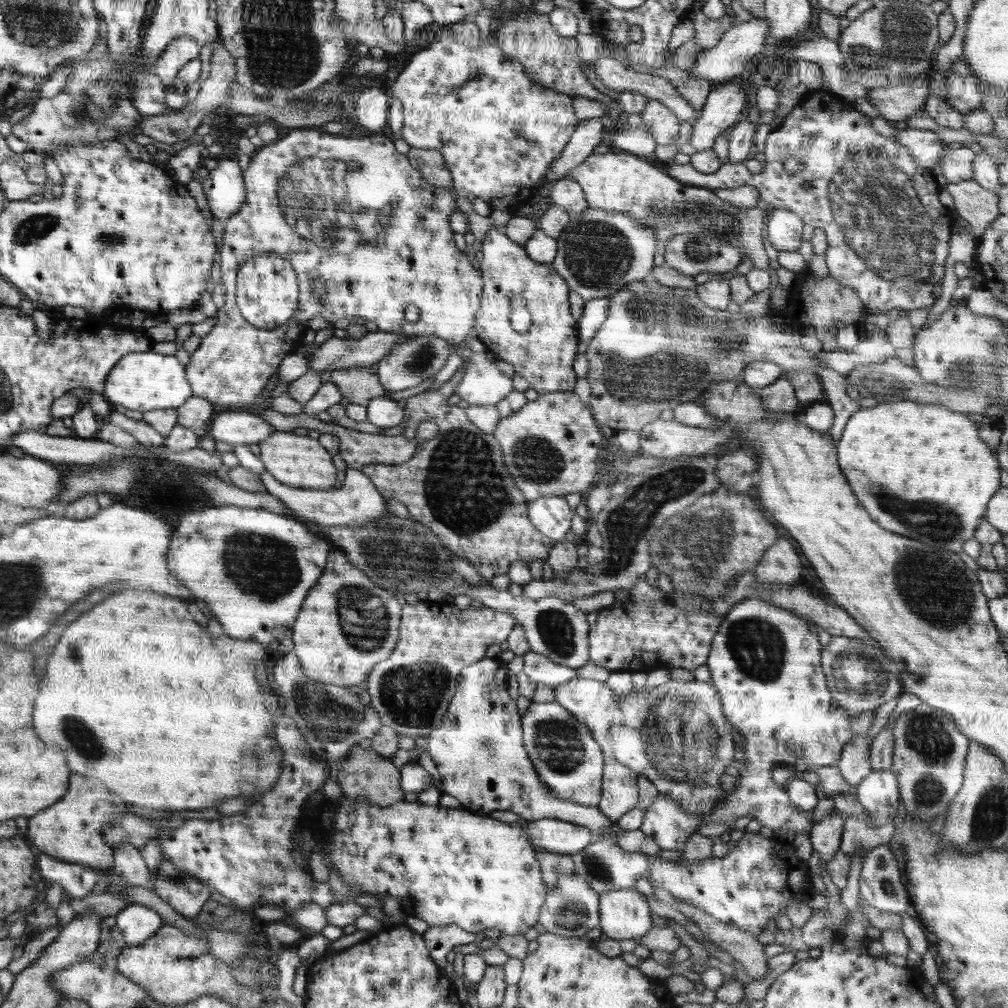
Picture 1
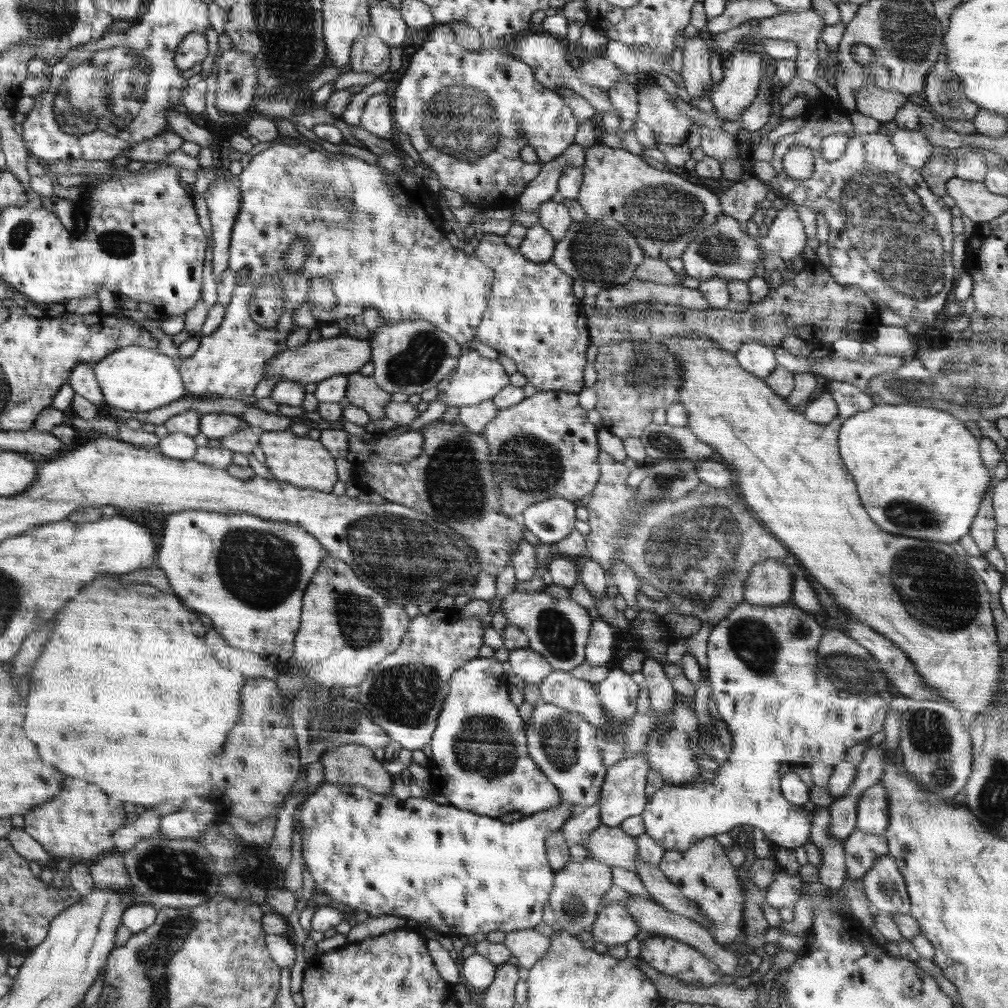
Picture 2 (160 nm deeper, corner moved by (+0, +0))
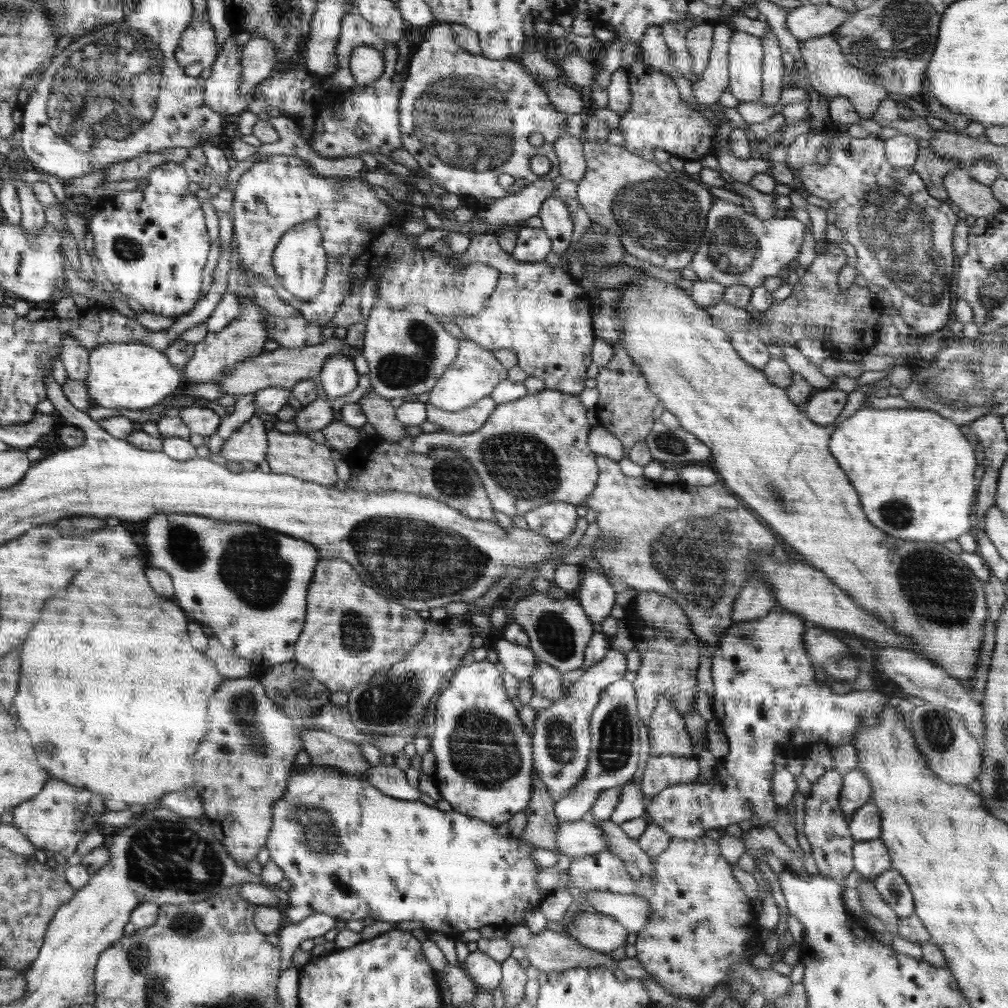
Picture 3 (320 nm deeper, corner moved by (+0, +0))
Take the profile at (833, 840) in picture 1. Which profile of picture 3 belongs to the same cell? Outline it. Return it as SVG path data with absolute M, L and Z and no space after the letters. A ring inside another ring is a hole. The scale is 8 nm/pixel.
M857 767L848 771L843 775L843 785L840 791L839 803L846 824L850 824L852 815L863 804L871 801L871 784L862 772L862 769Z

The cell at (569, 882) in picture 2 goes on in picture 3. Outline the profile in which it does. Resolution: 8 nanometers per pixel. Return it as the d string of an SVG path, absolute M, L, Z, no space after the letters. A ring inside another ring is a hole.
M705 835L698 836L698 838L694 838L694 840L671 840L669 845L657 857L653 857L652 859L654 867L653 873L650 876L642 874L640 878L635 880L626 872L626 863L619 856L614 856L610 851L597 852L596 854L586 855L580 858L575 857L568 865L568 868L566 868L569 874L569 880L567 880L566 890L561 891L561 893L572 895L575 904L579 907L583 904L585 906L587 905L585 896L587 892L590 891L610 891L618 894L635 894L636 896L641 896L648 903L649 909L651 910L651 920L646 922L637 932L637 940L635 943L637 954L635 957L639 960L640 964L642 964L646 973L648 973L649 976L653 976L653 978L657 980L657 984L664 988L668 994L674 996L674 998L696 1001L698 998L708 997L708 994L710 994L720 982L731 982L729 980L730 969L732 969L739 960L743 960L743 958L748 959L745 957L748 942L750 942L752 938L760 936L760 929L762 928L757 921L757 913L752 908L752 899L746 895L740 883L732 876L731 863L721 855L718 841L707 838Z

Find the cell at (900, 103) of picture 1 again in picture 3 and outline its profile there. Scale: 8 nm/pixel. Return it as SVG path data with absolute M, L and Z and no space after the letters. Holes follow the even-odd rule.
M830 35L799 41L799 49L801 58L805 60L805 70L810 84L829 102L834 96L845 96L860 117L869 119L876 112L882 99L888 97L888 90L873 82L867 72L852 66L846 60L841 46Z

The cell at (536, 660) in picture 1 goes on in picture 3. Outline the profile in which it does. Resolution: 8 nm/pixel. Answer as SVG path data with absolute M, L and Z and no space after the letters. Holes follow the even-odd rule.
M503 638L492 649L497 652L497 660L504 665L505 672L510 672L520 681L528 679L534 672L538 658L529 646L517 645Z

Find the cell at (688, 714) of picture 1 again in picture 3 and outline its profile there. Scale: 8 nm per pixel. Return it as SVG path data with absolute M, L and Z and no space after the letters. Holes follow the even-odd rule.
M540 660L536 661L534 672L531 672L528 679L532 684L535 695L544 699L558 702L568 694L568 689L563 687L561 672Z

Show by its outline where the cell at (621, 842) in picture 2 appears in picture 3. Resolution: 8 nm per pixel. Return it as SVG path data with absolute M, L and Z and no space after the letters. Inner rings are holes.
M586 818L575 822L559 822L556 846L561 854L573 858L609 851L602 829Z

